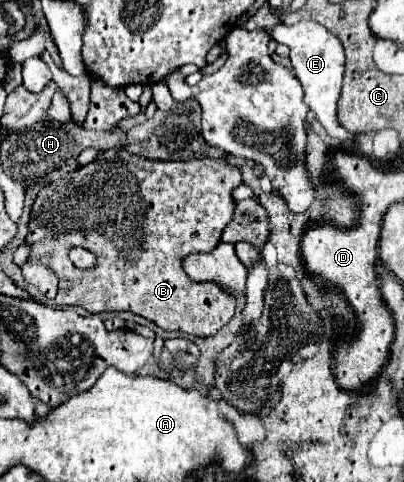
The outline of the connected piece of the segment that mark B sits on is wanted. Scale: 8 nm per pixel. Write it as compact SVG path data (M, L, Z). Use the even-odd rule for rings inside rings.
M111 148L101 152L91 164L87 166L79 166L77 170L69 172L69 176L59 178L49 182L45 188L39 190L35 204L31 208L31 220L29 220L29 232L25 238L25 244L31 248L31 254L27 260L35 260L41 264L47 264L59 279L58 292L55 297L55 304L63 306L81 306L85 308L89 314L99 314L99 312L117 312L117 310L129 310L133 314L139 314L151 322L155 322L159 328L163 330L179 330L191 336L213 336L221 326L227 324L227 320L233 316L235 312L235 296L231 296L229 292L223 292L223 288L219 288L219 284L215 284L213 280L207 282L195 282L189 276L185 276L183 272L183 260L189 254L195 252L213 252L213 248L221 242L221 232L223 228L231 222L231 216L235 212L235 202L231 198L231 190L235 186L241 184L241 172L237 166L227 164L223 158L199 158L199 160L147 160L143 156L137 154L129 154L125 148ZM75 246L83 246L89 252L93 252L97 256L97 264L95 268L87 268L83 272L83 268L75 268L67 256L67 252Z

